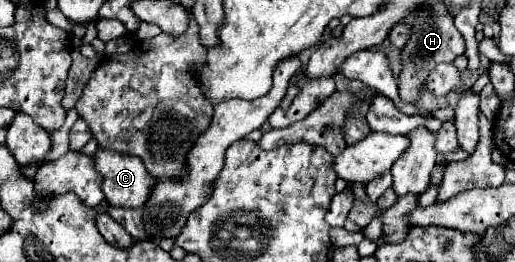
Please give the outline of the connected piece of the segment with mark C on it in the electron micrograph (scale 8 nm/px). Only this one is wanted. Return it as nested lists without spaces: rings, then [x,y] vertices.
[[[98,149],[94,153],[94,161],[96,169],[104,177],[104,195],[112,207],[142,209],[146,205],[156,185],[156,177],[148,175],[138,157]]]

